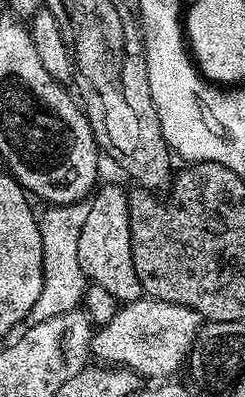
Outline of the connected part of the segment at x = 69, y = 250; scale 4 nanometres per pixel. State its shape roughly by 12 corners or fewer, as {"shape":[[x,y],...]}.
{"shape":[[90,201],[39,220],[43,288],[28,319],[76,309],[87,279],[79,233]]}

